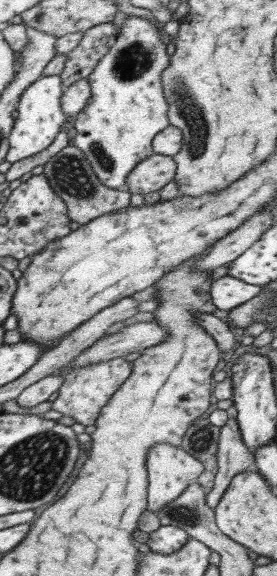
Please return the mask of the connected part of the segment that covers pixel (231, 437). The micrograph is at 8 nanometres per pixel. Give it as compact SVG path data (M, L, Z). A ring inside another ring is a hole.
M230 411L226 424L220 427L216 448L217 470L213 486L207 490L206 505L214 509L223 496L229 481L240 472L253 467L254 456L246 449L241 440L236 420Z

